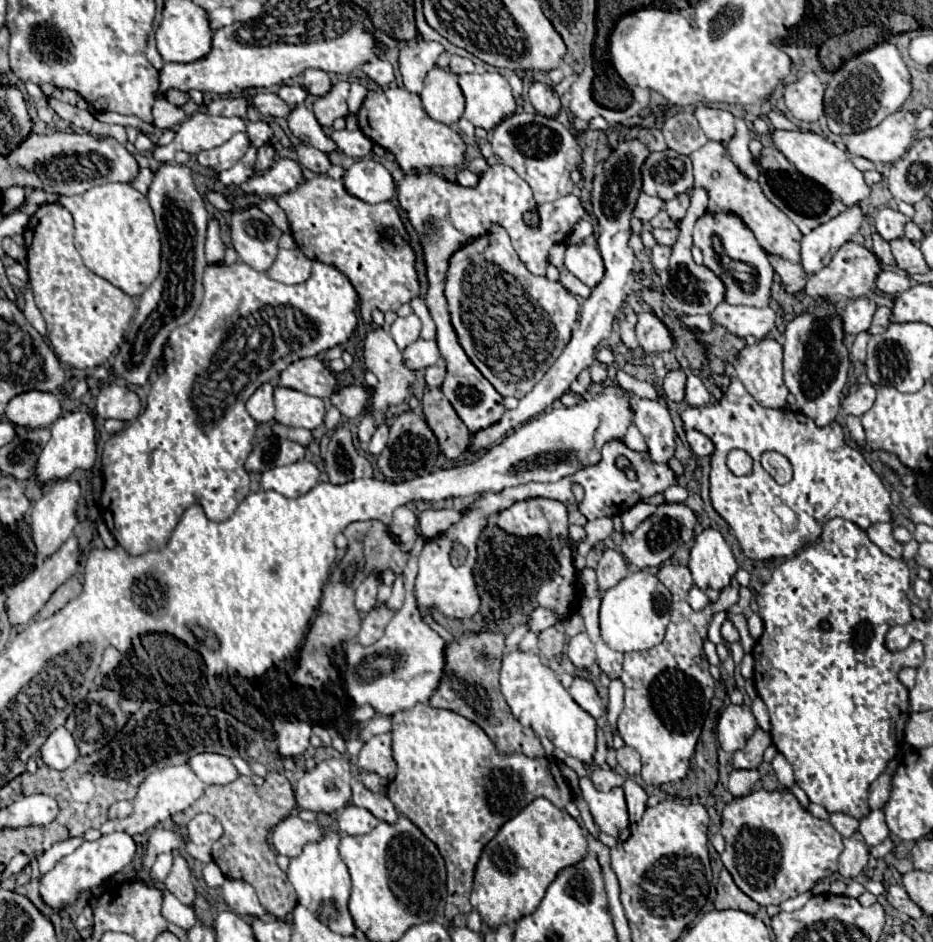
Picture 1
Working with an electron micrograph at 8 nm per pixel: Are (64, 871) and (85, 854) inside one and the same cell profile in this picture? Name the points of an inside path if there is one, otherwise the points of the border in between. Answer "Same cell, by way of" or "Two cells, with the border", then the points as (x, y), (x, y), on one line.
Same cell, by way of (74, 864)

